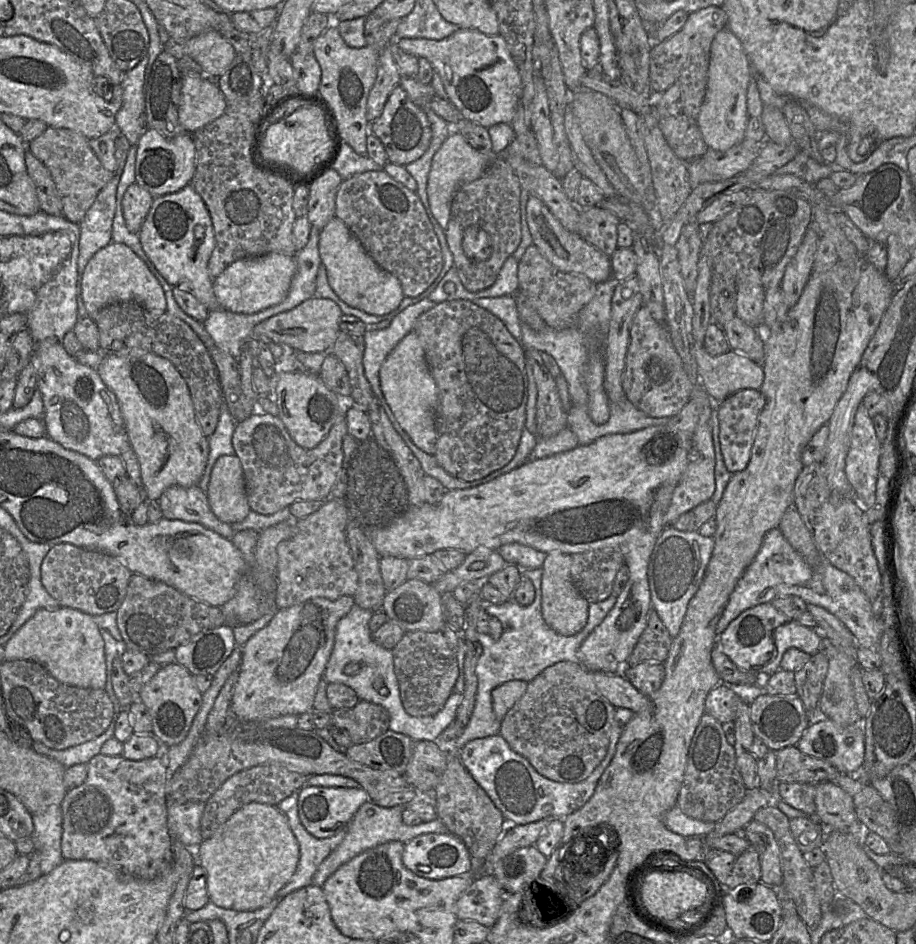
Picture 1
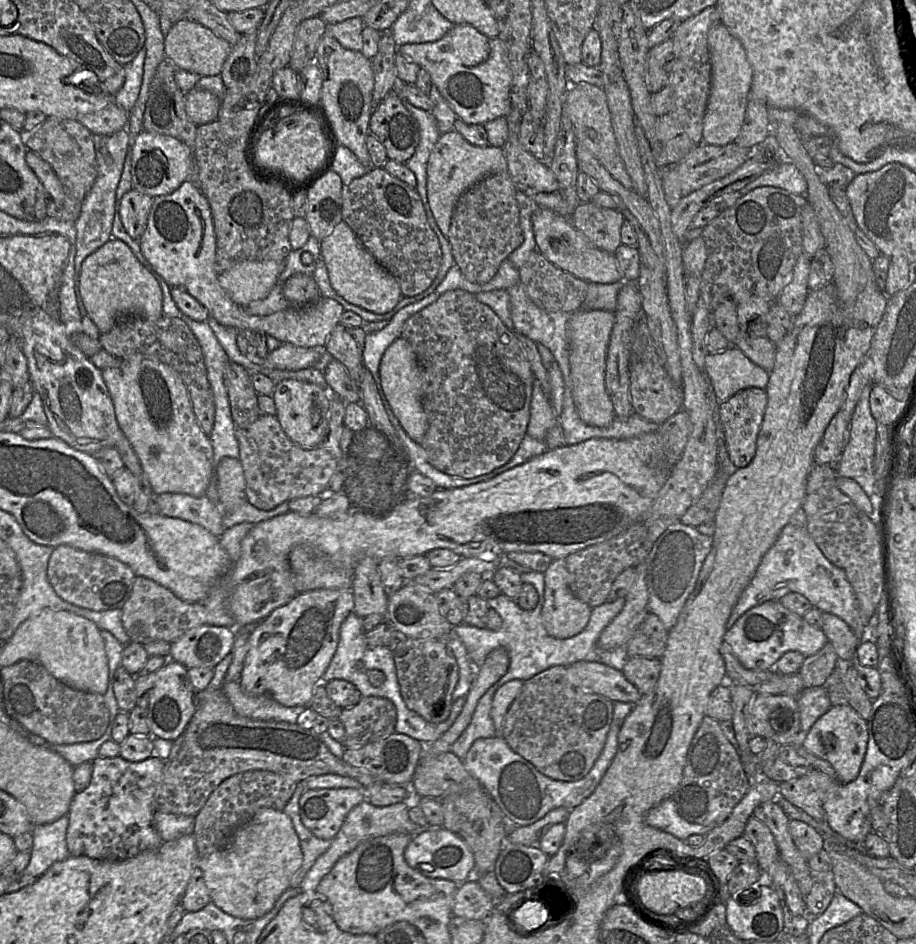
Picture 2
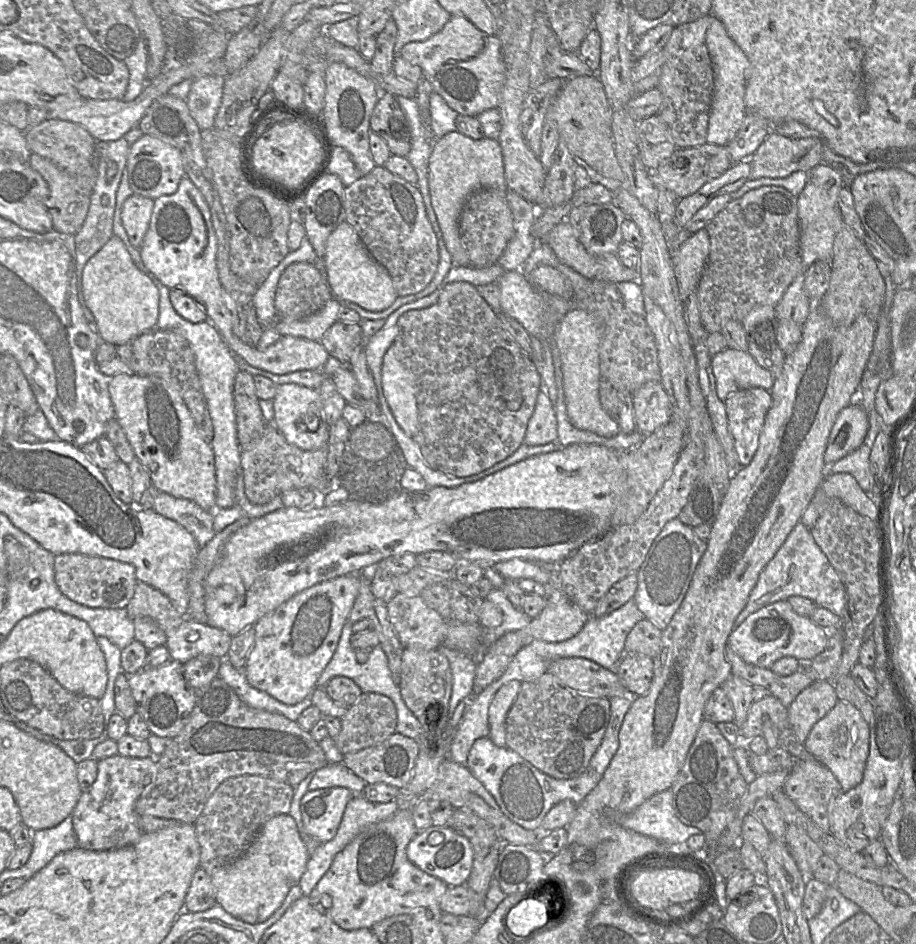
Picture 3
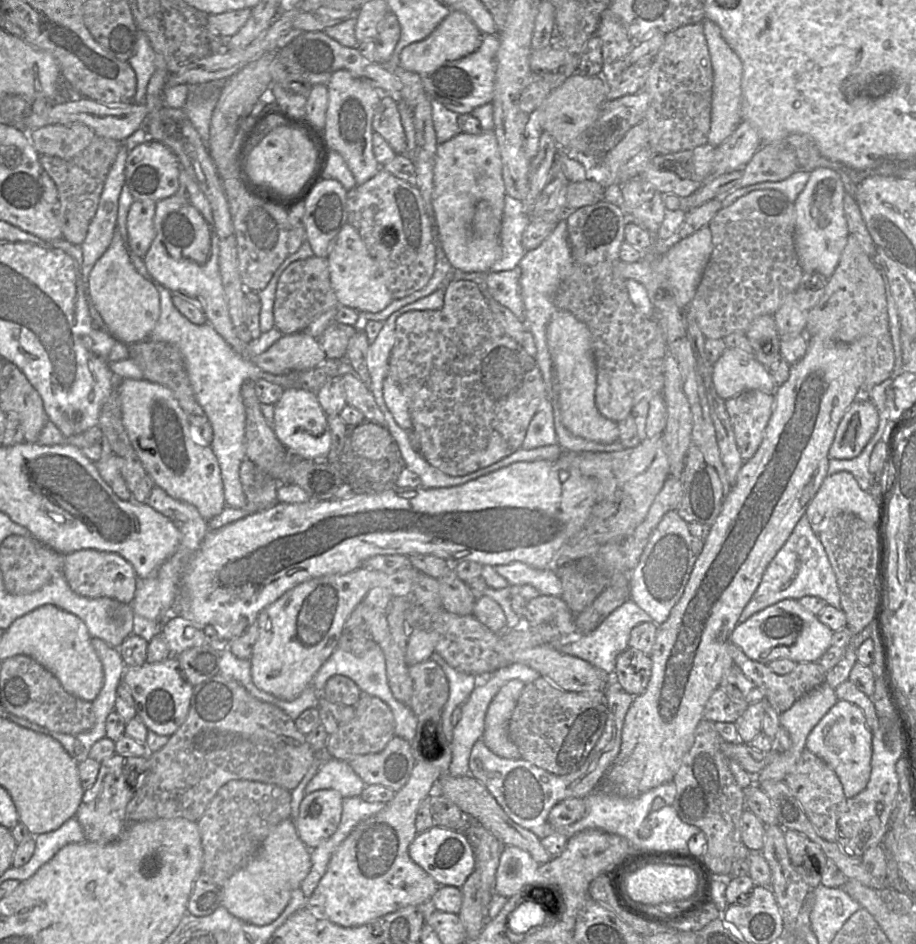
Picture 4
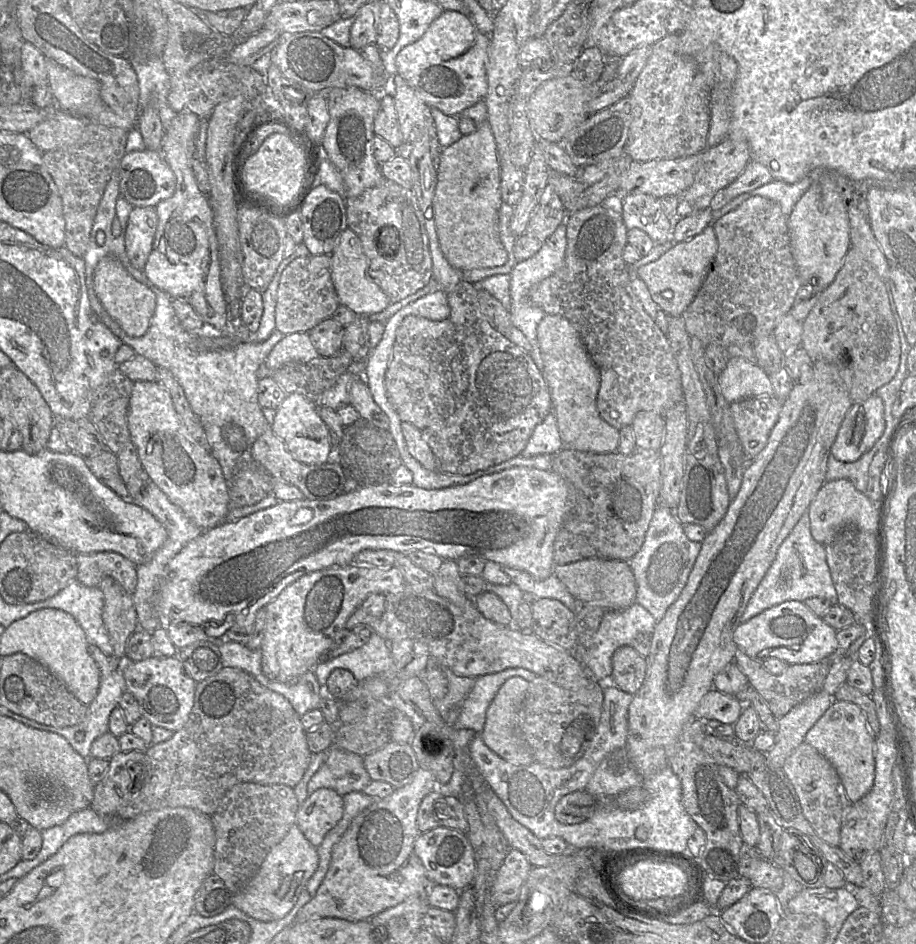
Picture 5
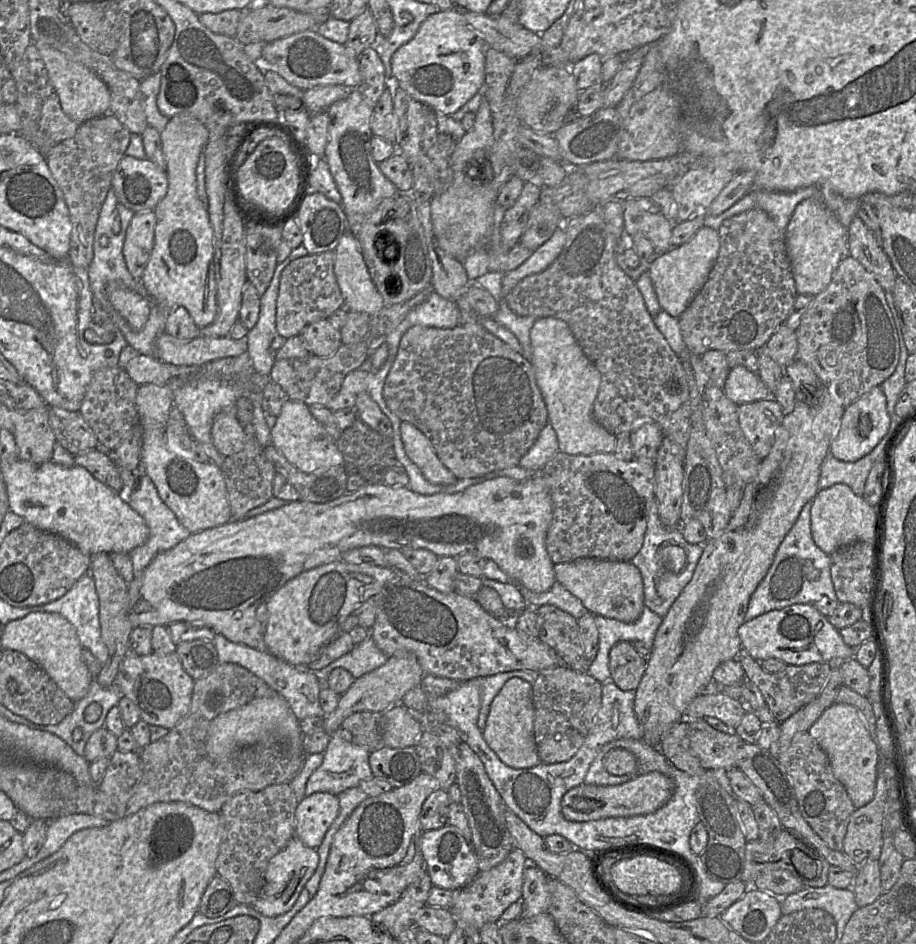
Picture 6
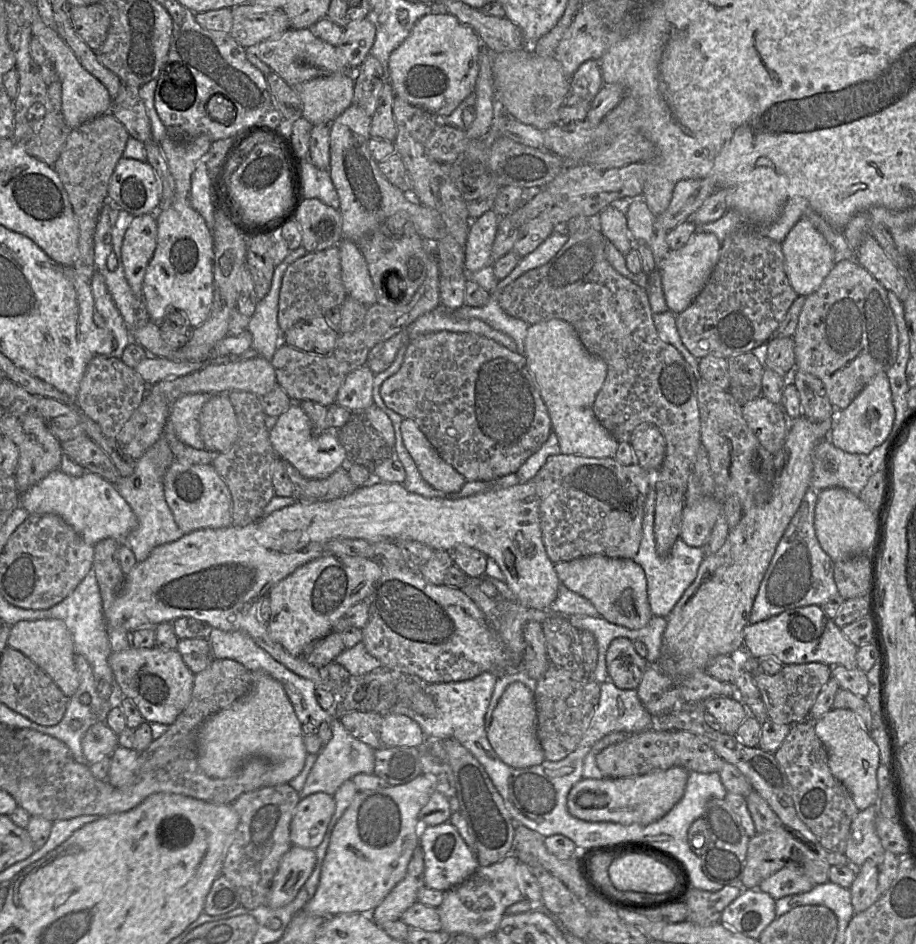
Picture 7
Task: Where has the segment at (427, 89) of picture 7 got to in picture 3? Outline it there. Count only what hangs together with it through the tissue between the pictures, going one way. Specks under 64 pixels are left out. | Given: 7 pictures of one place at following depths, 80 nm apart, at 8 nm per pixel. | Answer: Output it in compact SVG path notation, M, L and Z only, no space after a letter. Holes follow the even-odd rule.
M452 16L442 29L424 41L405 44L400 55L403 59L422 70L422 75L459 115L477 116L491 108L497 108L506 79L506 67L503 60L503 45L496 35L488 35L479 30L472 22L462 16Z

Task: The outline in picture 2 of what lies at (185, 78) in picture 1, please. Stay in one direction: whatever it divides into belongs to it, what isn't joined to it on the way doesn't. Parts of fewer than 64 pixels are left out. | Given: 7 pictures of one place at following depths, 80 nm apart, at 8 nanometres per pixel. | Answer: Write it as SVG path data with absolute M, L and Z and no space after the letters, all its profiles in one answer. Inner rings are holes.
M197 87L185 94L187 116L196 126L217 120L221 102L215 94Z

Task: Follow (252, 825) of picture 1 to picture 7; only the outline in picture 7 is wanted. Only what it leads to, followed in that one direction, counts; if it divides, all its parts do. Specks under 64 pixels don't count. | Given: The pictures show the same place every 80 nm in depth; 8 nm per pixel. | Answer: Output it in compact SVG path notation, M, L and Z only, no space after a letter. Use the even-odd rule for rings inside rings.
M292 845L273 877L267 906L277 909L291 903L312 874L316 860L315 850Z

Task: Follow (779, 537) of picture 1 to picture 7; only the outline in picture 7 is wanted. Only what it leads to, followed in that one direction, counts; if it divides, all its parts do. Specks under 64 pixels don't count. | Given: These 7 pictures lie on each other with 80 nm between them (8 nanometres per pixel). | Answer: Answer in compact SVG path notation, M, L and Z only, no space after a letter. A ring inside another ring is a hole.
M810 487L799 508L779 540L774 555L760 583L748 622L755 624L786 610L809 606L821 606L838 594L834 581L834 562L824 552L814 528L815 506L821 490Z

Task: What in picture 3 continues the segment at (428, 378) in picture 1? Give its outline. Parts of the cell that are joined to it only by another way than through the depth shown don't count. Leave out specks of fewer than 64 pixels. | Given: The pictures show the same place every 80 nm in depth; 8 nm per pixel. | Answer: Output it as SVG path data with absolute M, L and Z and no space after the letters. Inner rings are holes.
M394 343L384 355L382 385L397 423L407 436L415 437L419 431L415 377L397 358Z

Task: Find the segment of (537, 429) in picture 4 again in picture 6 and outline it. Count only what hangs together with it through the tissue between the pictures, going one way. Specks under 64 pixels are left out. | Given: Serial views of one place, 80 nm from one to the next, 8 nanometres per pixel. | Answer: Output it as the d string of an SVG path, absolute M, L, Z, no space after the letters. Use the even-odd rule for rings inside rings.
M548 422L533 446L520 460L519 466L527 470L540 472L558 451L560 450L557 434L550 422Z

